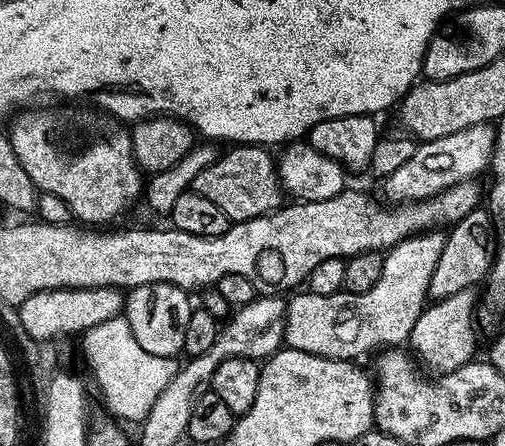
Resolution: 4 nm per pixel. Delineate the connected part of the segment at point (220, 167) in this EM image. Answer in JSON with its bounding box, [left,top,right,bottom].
[192,144,284,222]

